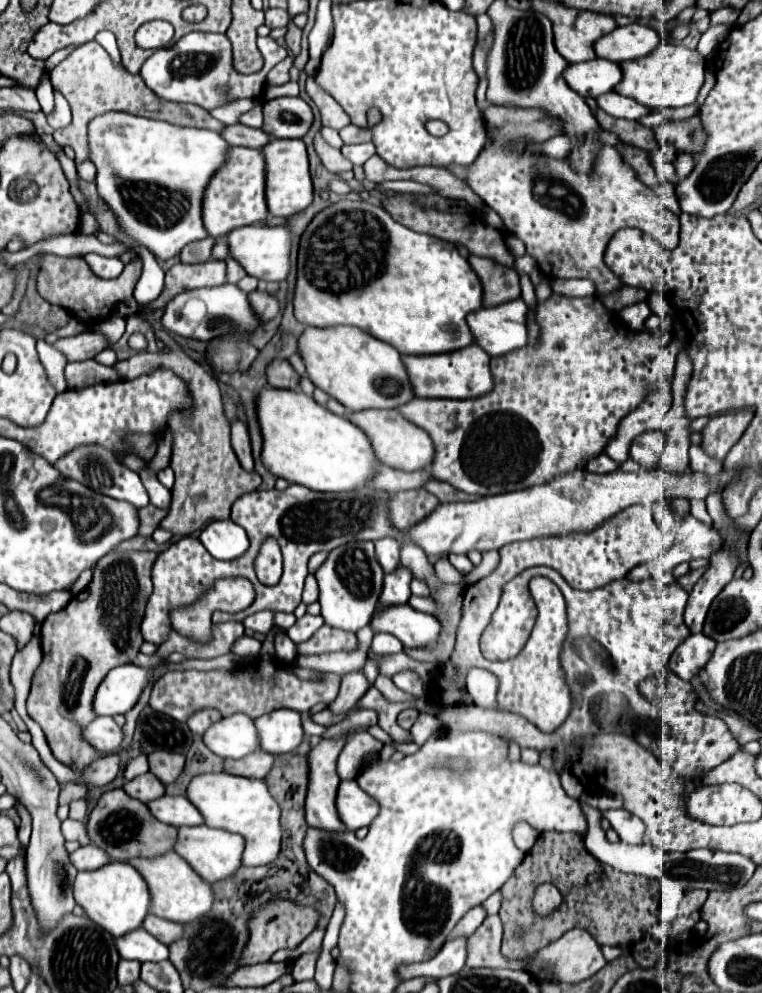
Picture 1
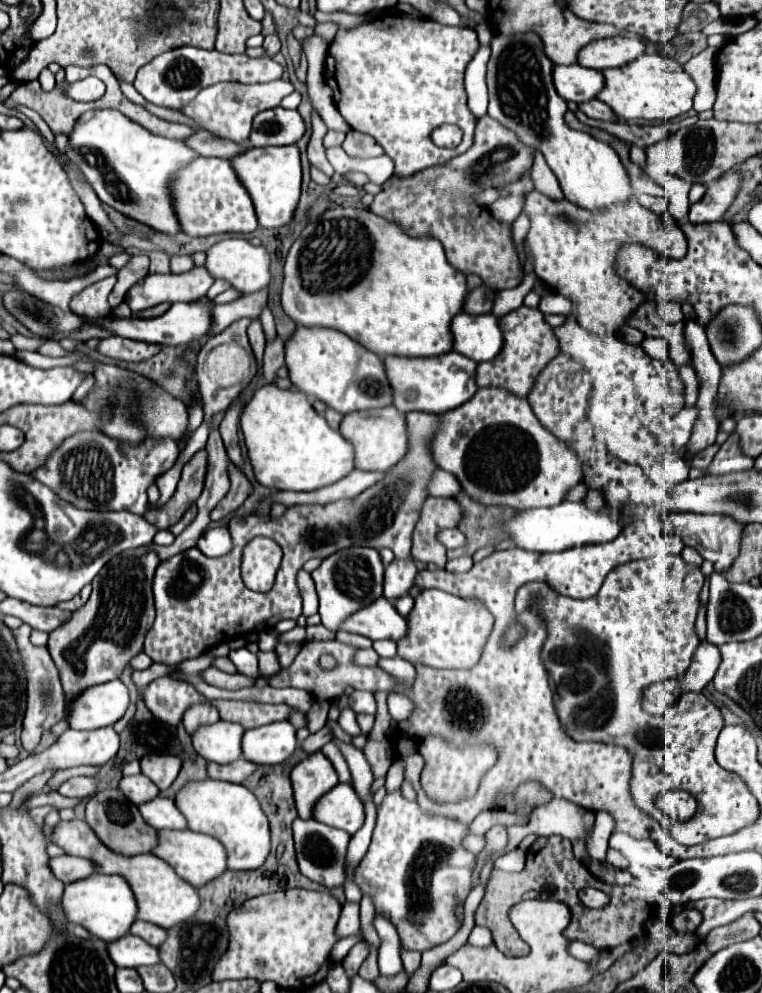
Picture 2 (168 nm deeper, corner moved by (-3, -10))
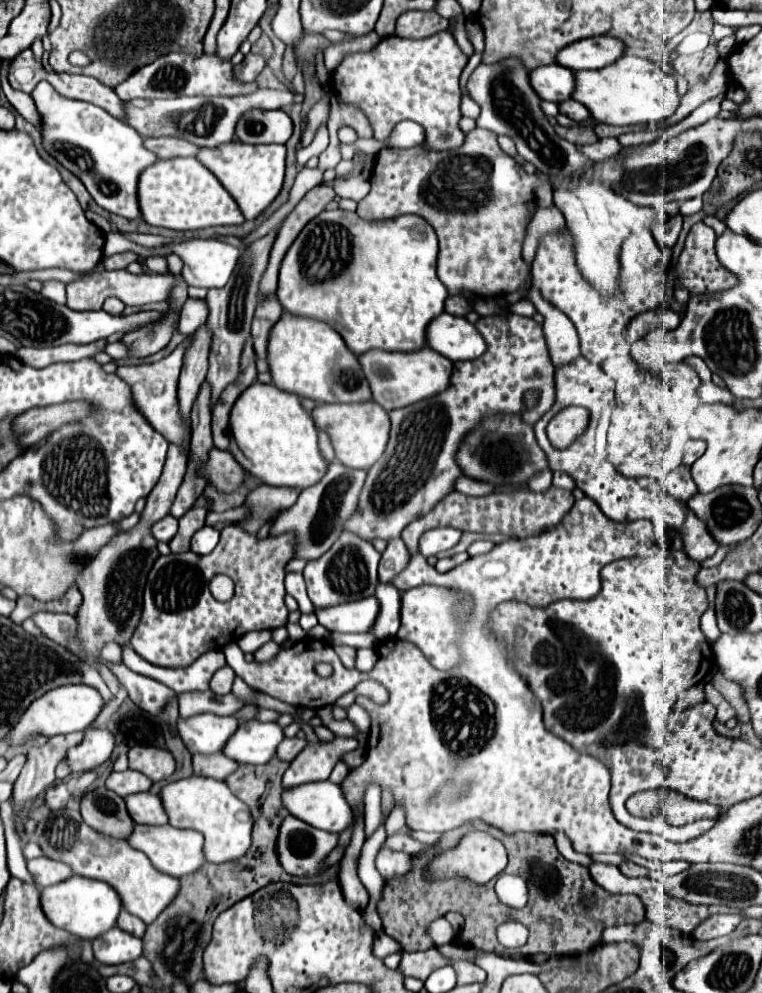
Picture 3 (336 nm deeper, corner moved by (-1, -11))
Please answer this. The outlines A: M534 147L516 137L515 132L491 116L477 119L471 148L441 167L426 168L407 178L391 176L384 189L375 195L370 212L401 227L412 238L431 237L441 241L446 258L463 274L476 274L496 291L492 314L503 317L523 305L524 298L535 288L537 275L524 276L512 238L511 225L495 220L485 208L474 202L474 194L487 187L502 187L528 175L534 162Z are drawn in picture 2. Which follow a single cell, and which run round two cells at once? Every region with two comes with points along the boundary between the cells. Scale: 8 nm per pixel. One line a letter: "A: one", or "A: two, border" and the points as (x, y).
A: two, border (523, 277), (515, 287), (496, 291)

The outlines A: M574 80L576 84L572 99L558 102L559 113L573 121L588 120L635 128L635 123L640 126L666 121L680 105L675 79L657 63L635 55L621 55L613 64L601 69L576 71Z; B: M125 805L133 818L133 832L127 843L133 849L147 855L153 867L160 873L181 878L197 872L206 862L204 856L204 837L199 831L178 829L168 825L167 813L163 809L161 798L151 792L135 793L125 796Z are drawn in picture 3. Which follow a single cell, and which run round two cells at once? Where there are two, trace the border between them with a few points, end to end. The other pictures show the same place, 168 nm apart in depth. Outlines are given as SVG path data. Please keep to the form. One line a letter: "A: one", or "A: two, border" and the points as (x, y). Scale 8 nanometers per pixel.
A: two, border (572, 99), (586, 108), (591, 120)
B: two, border (134, 824), (151, 825), (167, 824)

